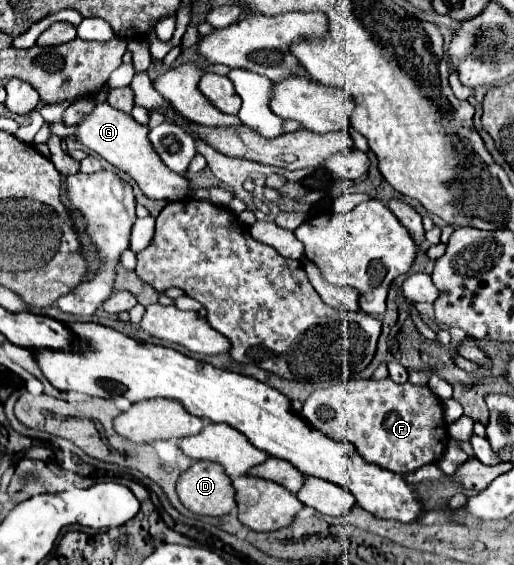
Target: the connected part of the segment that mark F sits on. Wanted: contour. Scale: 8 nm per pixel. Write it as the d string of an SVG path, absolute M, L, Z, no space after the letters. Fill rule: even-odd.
M357 378L315 390L303 402L301 416L327 438L351 442L367 462L395 474L405 474L437 462L449 438L441 400L435 398L427 386L415 386L411 382L399 386L389 378Z

